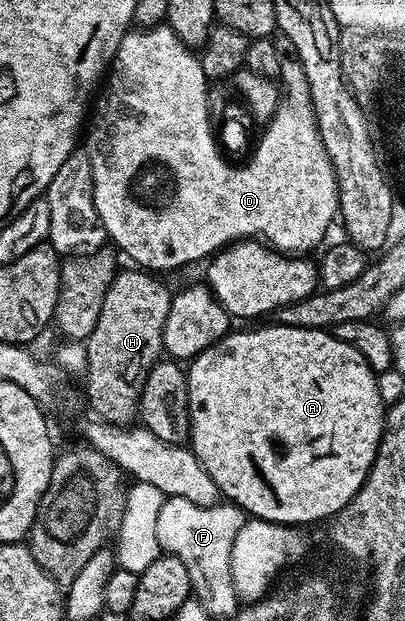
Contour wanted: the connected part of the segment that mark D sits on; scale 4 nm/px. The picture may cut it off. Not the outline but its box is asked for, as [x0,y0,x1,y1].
[86,24,339,272]

